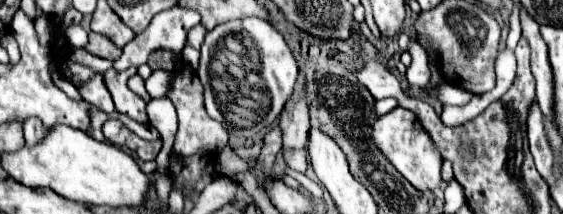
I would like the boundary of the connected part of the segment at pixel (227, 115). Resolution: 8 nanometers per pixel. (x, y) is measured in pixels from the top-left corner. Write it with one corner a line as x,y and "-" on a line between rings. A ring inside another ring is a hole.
257,17
242,18
242,20
234,20
215,27
205,36
204,42
200,49
199,67
196,70
202,86
204,86
204,104
206,104
206,112
220,120
224,124
224,128
234,134
234,136
244,136
244,138
252,138
254,134
258,134
262,128
268,128
284,110
284,104
290,100
292,92
294,92
294,84
298,78
298,66
296,60
290,52
290,48
286,46
282,34
278,34
268,20
262,20
-
229,34
246,34
250,36
260,52
260,76
256,76
256,84
252,88
242,84
242,80
228,76
226,72
214,78
214,68
210,64
212,55
217,47
219,39
224,39

